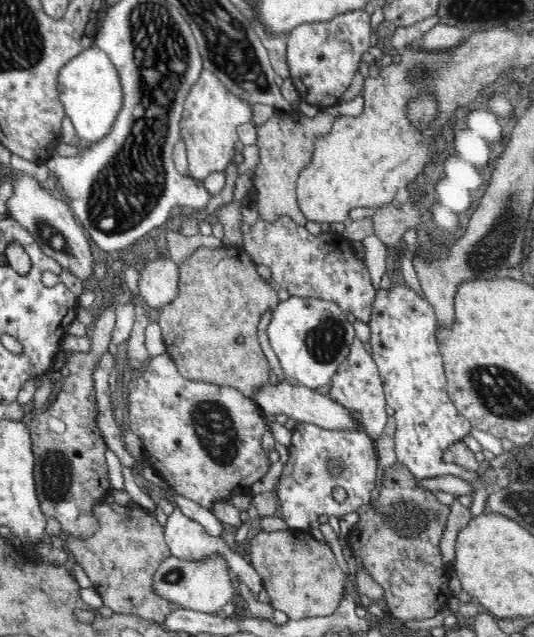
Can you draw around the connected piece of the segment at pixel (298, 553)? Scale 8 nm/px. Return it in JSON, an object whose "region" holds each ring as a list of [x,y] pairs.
{"region":[[[273,531],[249,541],[247,559],[265,583],[265,591],[273,607],[289,615],[293,621],[329,617],[337,613],[345,601],[345,575],[333,557],[331,547],[319,543],[311,533],[301,531]]]}

